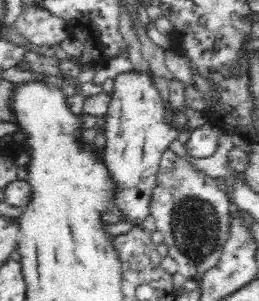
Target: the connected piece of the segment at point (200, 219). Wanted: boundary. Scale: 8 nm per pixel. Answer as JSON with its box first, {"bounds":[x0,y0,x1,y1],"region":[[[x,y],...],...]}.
{"bounds":[150,147,229,279],"region":[[[170,147],[163,150],[158,178],[151,197],[150,214],[156,220],[156,230],[163,233],[168,255],[178,266],[178,272],[188,279],[199,278],[217,264],[225,242],[229,239],[229,197],[227,180],[211,178],[194,172],[186,161]]]}

